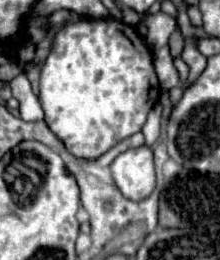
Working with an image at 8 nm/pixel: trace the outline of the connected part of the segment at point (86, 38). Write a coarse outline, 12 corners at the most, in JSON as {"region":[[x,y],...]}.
{"region":[[115,18],[55,34],[45,124],[79,160],[139,132],[151,50]]}

